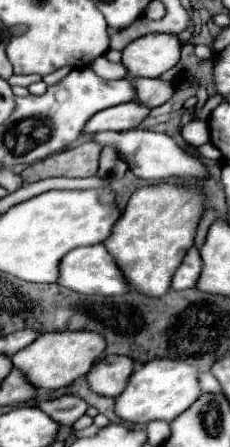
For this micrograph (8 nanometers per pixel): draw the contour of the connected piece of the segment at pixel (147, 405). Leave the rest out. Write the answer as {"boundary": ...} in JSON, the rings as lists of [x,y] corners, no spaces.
{"boundary":[[[152,359],[134,369],[124,393],[114,399],[114,411],[122,421],[128,423],[150,423],[156,419],[170,423],[174,417],[186,411],[188,405],[200,397],[200,393],[198,369],[194,365],[176,359]]]}

